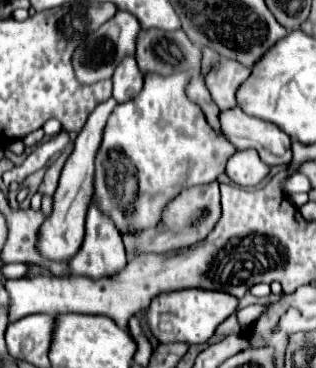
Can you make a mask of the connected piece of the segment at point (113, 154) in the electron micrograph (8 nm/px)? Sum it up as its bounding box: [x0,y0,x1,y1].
[91,74,235,230]

